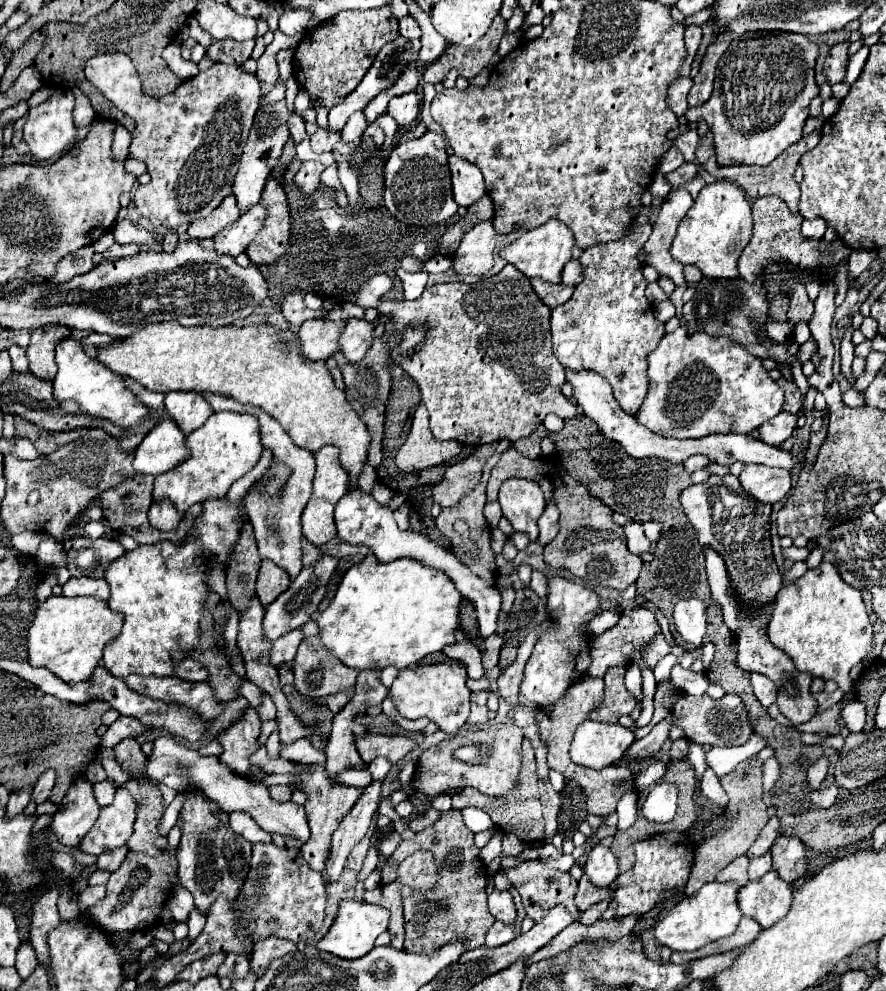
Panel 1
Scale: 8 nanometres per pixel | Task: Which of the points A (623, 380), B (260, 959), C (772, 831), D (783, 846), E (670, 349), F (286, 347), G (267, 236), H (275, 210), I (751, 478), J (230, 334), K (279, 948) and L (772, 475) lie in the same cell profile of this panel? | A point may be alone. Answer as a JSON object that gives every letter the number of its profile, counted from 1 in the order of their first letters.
{"A":1,"B":2,"C":3,"D":4,"E":5,"F":6,"G":7,"H":7,"I":8,"J":6,"K":2,"L":8}

